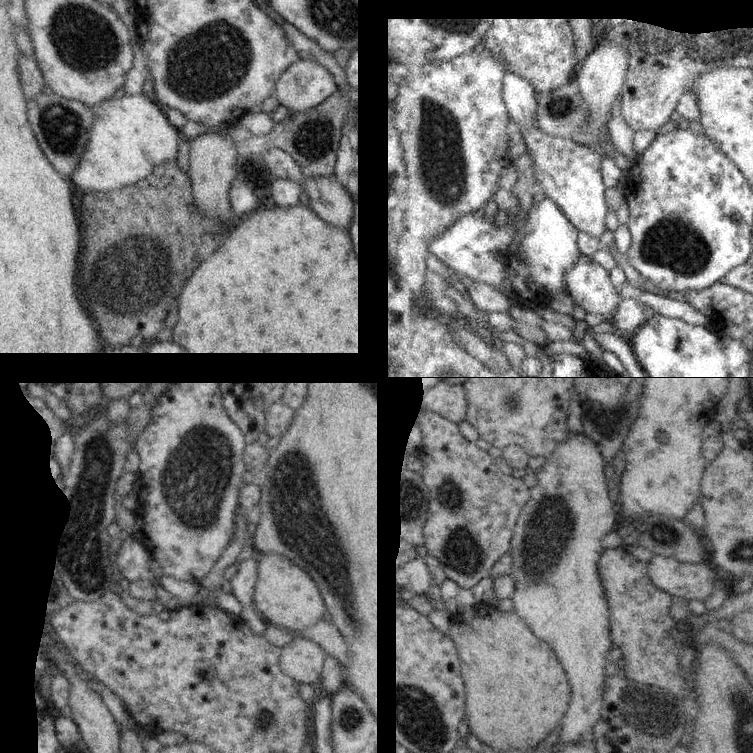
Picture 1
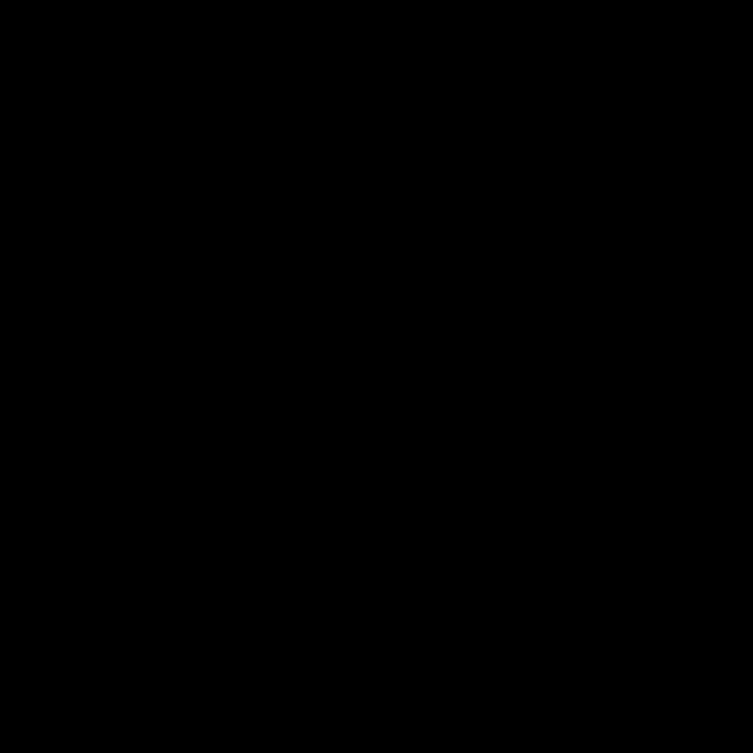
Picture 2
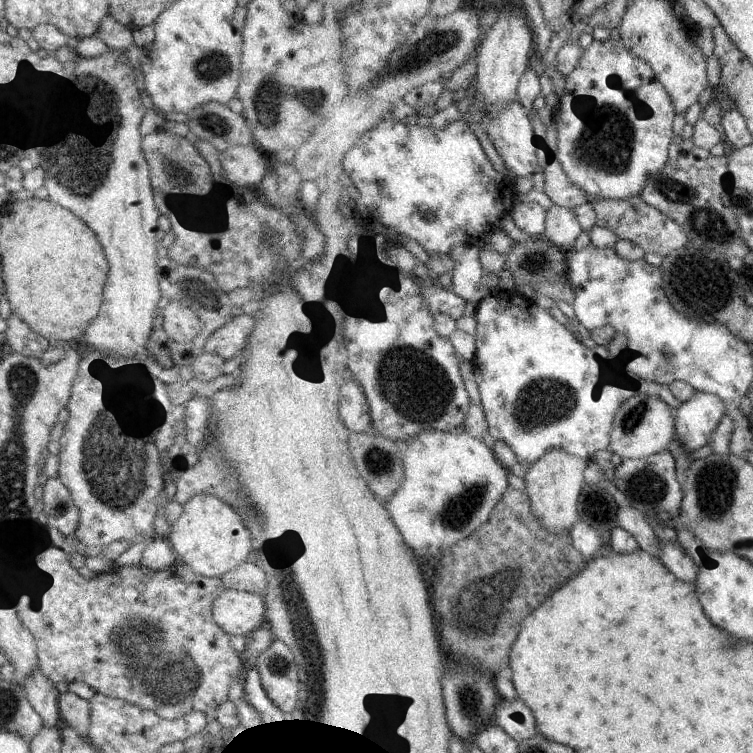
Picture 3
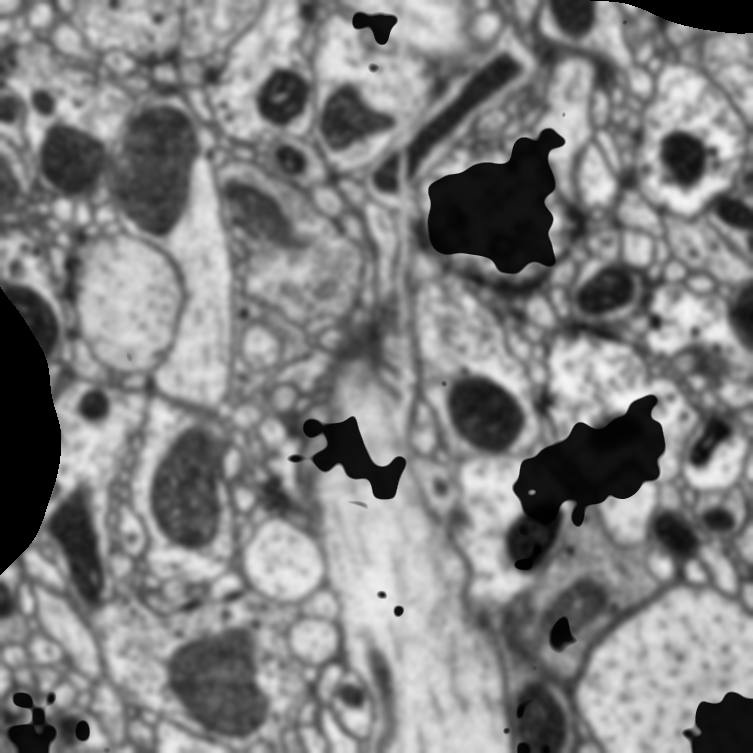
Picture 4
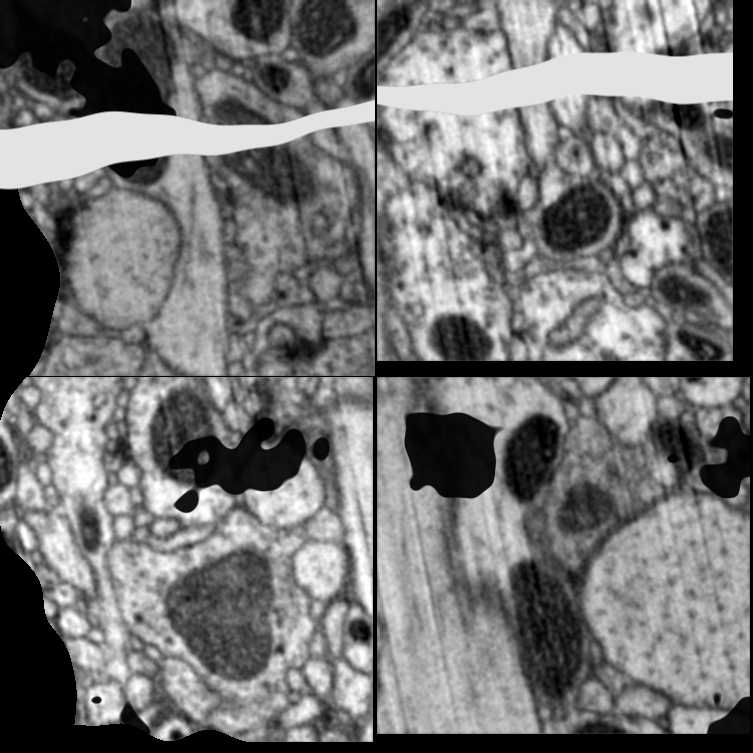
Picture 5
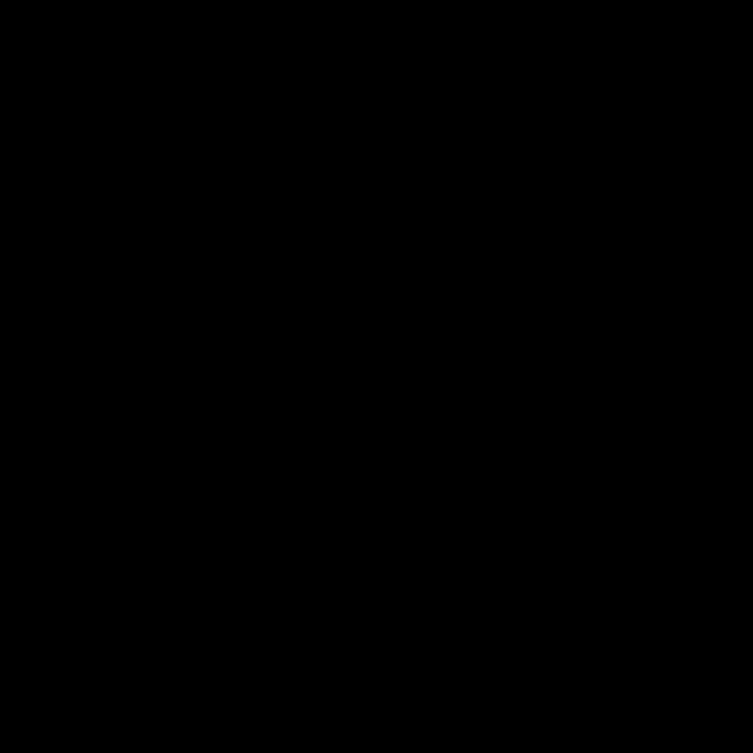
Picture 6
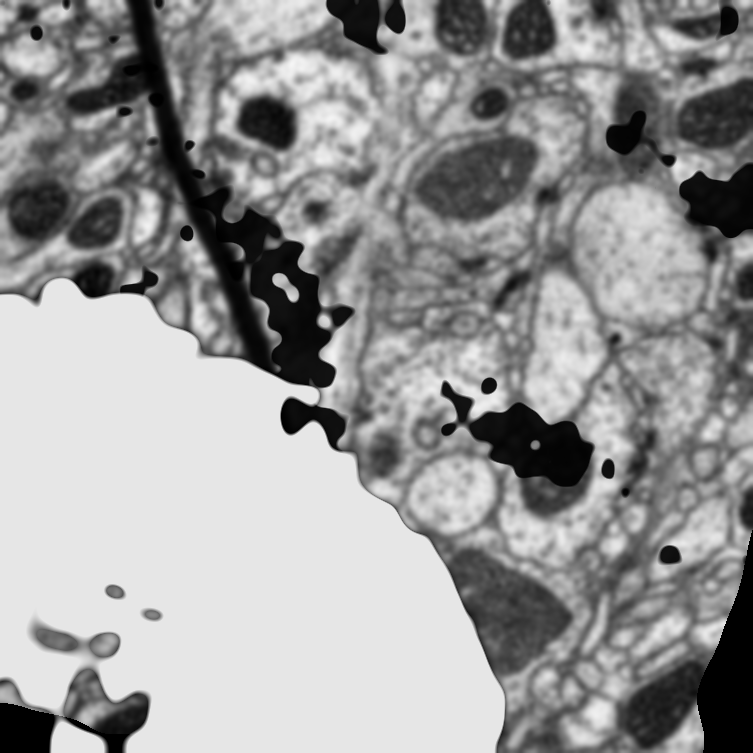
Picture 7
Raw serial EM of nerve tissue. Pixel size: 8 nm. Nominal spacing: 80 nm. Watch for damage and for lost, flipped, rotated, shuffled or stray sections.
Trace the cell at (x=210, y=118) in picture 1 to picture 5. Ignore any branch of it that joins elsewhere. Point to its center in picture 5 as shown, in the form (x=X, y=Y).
(x=630, y=341)

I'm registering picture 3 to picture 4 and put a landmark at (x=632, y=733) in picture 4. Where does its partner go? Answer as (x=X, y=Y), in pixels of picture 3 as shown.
(x=560, y=705)

